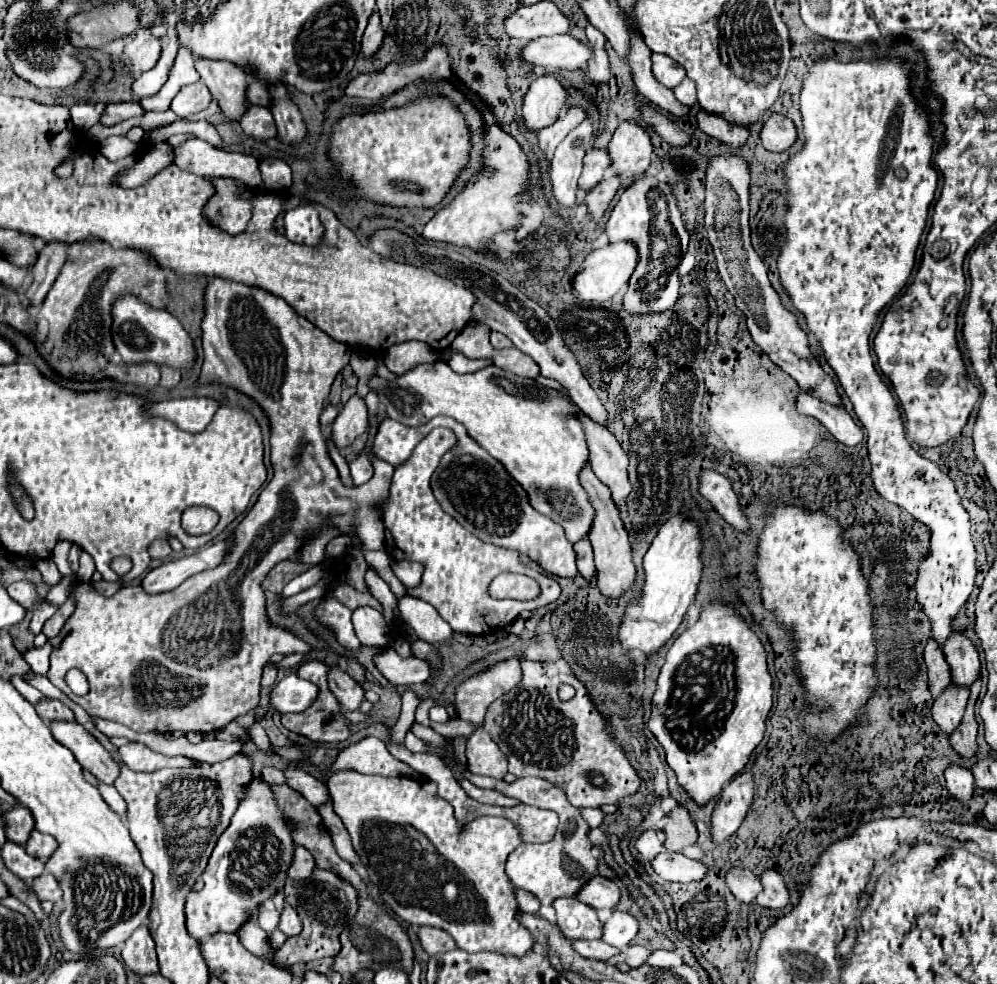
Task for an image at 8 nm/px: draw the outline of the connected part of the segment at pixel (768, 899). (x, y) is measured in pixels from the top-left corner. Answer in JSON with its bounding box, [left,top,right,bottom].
[757,870,789,908]

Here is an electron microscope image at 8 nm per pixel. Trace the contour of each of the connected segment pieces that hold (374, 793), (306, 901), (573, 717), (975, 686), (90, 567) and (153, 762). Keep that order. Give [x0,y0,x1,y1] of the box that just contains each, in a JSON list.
[[327,770,533,956],[275,868,359,966],[485,660,639,806],[949,678,981,756],[77,551,96,582],[119,742,203,772]]

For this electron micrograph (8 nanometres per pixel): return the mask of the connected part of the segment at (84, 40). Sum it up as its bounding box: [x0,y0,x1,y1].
[67,2,139,48]

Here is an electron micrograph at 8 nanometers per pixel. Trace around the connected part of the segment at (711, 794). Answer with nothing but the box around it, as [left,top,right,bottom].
[647,600,773,806]

